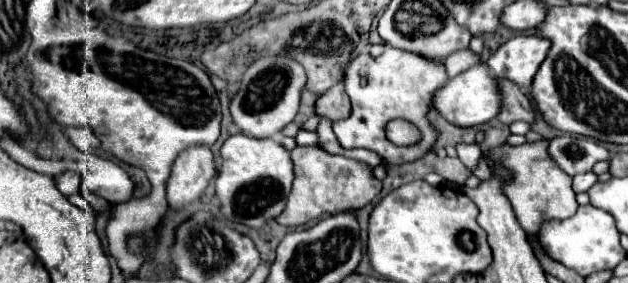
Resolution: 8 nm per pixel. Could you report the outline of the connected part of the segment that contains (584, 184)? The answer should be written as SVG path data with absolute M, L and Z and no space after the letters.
M587 172L587 174L577 174L573 178L573 190L579 194L579 192L587 192L593 184L597 182L597 176L593 172Z

